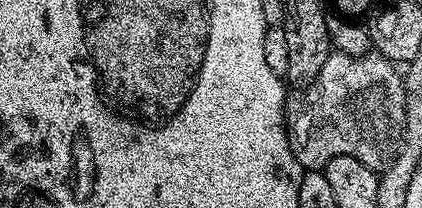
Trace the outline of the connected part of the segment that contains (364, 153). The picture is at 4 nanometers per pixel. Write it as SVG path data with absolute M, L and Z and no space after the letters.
M331 51L328 62L324 62L320 74L309 85L306 109L292 120L294 156L302 163L303 169L325 169L328 161L341 156L360 158L364 166L375 170L387 169L398 156L401 144L404 144L406 110L403 77L403 73L384 56L349 56L343 52Z

